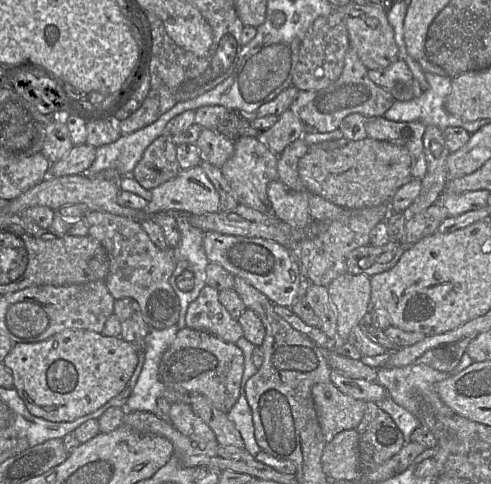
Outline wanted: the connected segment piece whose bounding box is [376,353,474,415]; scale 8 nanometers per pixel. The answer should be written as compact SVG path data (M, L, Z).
M464 354L459 364L449 372L438 371L425 364L400 368L382 366L378 369L377 381L383 386L393 401L410 413L417 414L419 403L417 395L426 397L426 391L434 389L436 384L444 381L470 366L473 362L468 354Z

